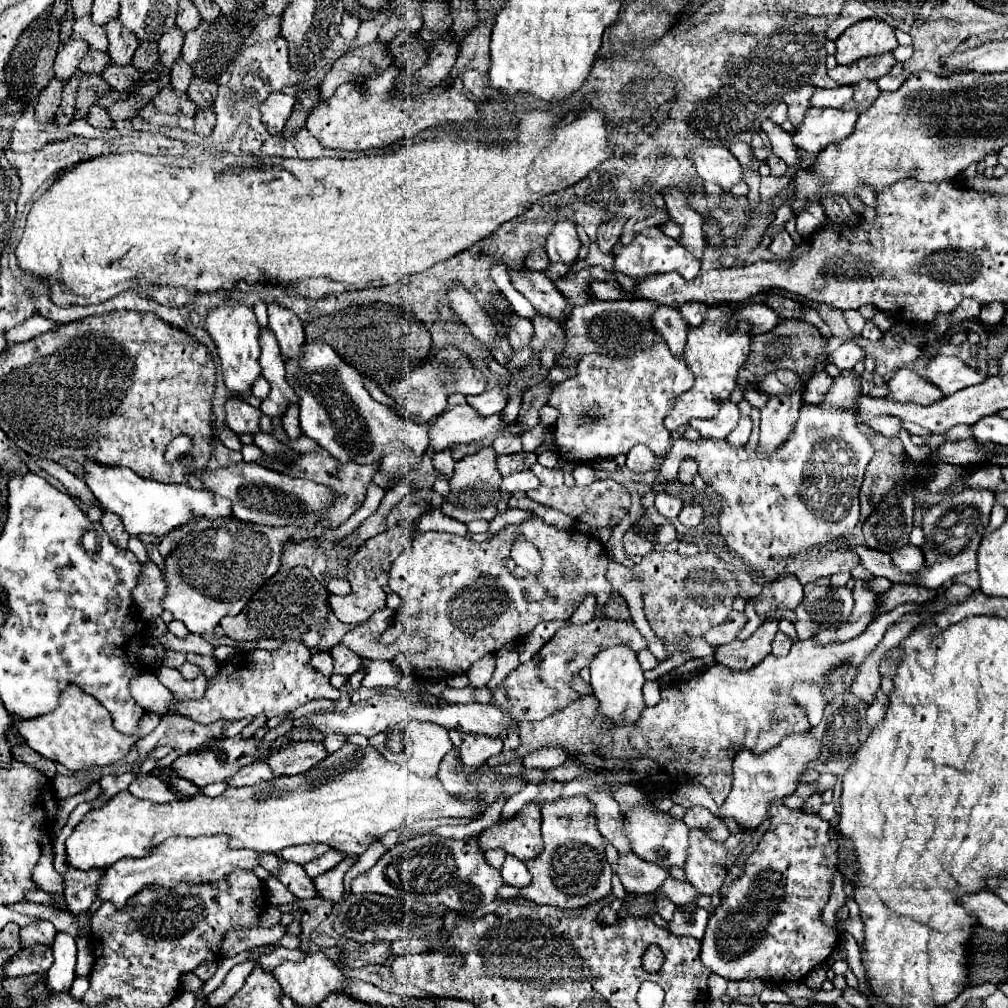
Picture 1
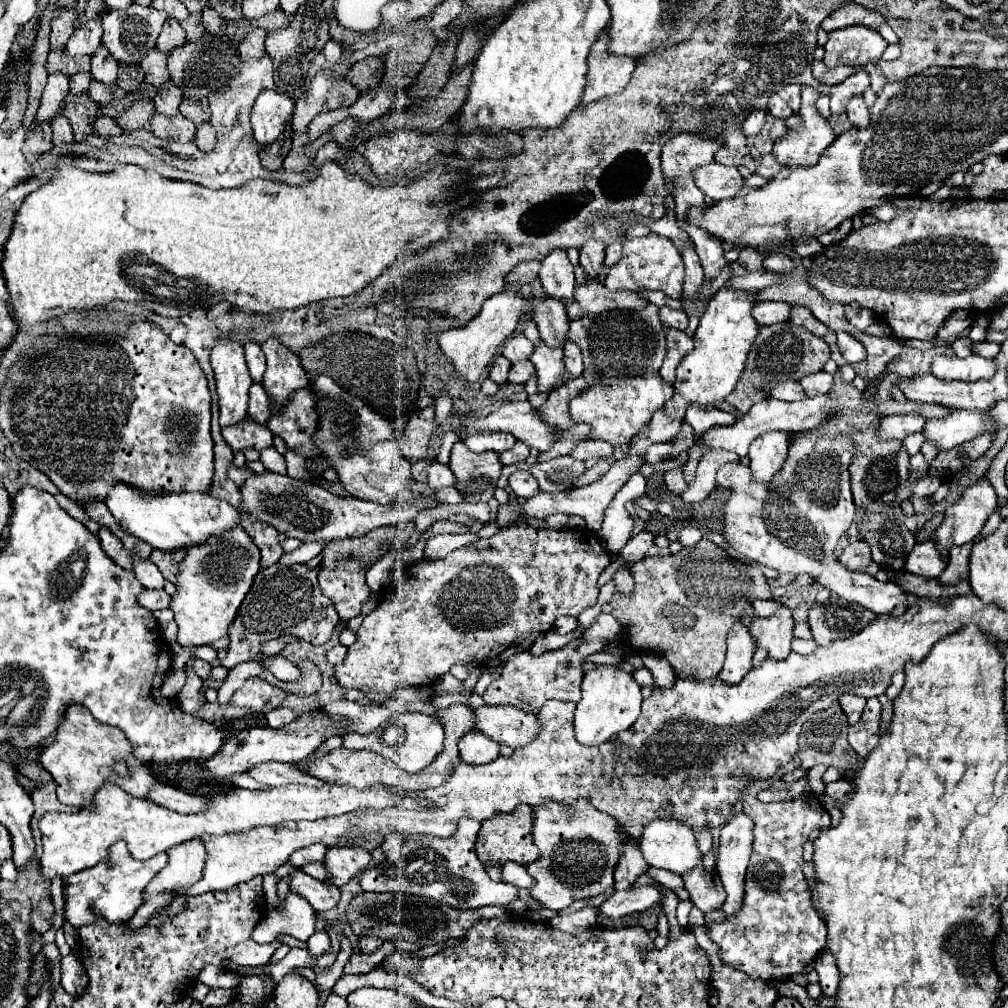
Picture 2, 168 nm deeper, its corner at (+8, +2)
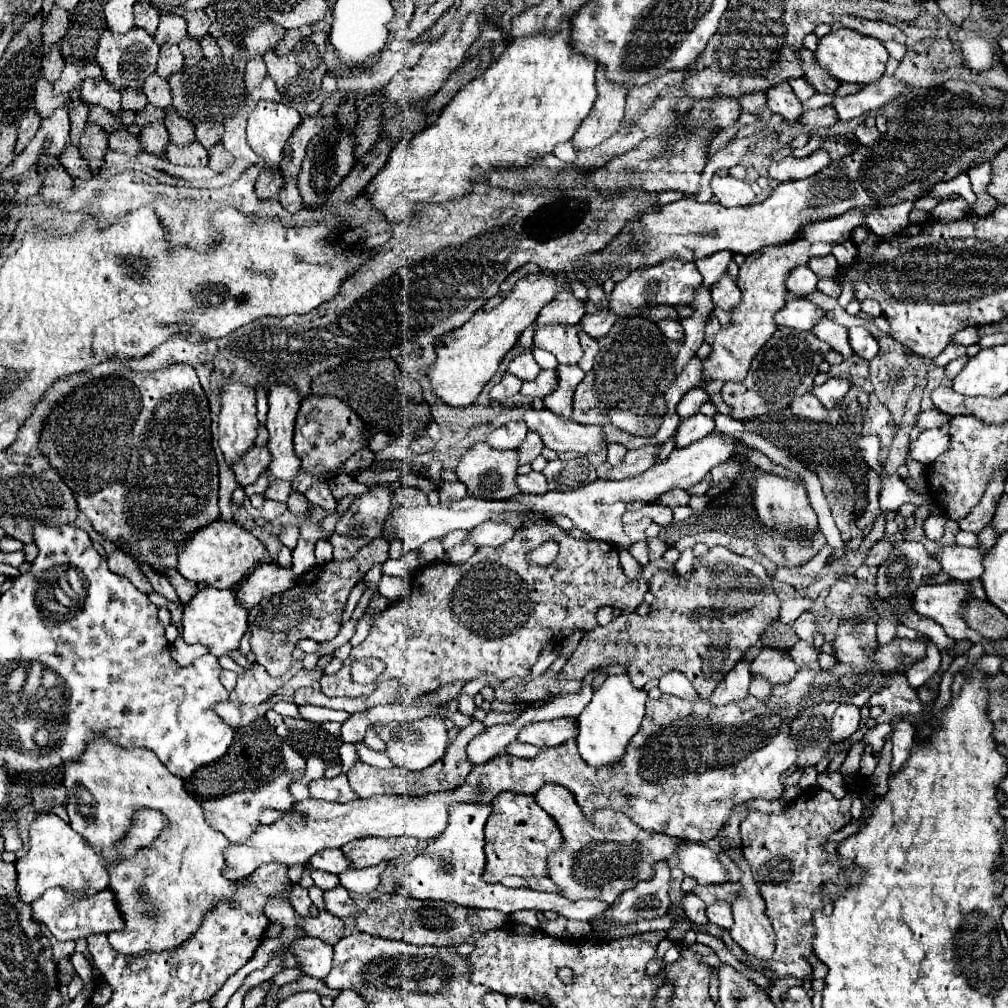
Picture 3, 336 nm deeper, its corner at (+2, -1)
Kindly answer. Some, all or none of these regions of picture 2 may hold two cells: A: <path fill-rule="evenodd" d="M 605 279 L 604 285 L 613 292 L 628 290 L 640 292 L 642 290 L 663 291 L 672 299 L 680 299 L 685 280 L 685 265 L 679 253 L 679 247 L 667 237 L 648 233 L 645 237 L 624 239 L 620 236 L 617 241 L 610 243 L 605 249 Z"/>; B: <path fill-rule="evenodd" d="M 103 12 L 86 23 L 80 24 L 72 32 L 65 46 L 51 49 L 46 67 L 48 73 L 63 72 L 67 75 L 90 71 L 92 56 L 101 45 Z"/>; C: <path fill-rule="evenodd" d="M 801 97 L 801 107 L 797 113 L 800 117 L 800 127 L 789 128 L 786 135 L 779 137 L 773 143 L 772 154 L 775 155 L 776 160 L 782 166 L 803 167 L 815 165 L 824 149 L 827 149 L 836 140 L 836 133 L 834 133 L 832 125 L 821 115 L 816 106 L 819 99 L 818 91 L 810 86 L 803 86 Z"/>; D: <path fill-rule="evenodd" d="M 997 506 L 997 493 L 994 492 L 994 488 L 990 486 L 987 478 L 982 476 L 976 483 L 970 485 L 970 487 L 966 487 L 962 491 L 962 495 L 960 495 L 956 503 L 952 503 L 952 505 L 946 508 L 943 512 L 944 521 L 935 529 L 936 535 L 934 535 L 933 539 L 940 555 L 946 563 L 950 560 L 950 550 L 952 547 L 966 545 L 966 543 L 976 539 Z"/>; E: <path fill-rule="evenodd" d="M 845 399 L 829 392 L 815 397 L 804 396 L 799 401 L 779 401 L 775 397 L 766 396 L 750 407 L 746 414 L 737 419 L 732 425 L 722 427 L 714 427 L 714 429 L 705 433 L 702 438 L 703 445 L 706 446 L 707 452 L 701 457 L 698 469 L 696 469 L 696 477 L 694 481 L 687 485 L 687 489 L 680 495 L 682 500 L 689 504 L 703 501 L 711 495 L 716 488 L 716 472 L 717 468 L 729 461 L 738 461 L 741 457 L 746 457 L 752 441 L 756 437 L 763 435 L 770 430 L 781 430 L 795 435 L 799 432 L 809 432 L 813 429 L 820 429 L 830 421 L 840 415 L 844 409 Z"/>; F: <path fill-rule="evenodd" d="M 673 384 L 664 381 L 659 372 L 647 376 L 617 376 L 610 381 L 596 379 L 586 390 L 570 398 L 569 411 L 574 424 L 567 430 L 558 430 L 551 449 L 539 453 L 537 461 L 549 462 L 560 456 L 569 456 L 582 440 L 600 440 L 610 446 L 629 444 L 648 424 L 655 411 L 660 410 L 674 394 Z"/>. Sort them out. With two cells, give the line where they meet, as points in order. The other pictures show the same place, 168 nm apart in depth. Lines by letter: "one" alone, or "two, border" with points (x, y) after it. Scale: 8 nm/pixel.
A: two, border (624, 239), (622, 241), (621, 256), (606, 269)
B: two, border (65, 46), (65, 53), (74, 58), (82, 55), (91, 56)
C: one
D: one
E: two, border (707, 451), (720, 447), (732, 450), (739, 457)
F: two, border (574, 424), (578, 422), (586, 424), (590, 429), (587, 435), (588, 438)

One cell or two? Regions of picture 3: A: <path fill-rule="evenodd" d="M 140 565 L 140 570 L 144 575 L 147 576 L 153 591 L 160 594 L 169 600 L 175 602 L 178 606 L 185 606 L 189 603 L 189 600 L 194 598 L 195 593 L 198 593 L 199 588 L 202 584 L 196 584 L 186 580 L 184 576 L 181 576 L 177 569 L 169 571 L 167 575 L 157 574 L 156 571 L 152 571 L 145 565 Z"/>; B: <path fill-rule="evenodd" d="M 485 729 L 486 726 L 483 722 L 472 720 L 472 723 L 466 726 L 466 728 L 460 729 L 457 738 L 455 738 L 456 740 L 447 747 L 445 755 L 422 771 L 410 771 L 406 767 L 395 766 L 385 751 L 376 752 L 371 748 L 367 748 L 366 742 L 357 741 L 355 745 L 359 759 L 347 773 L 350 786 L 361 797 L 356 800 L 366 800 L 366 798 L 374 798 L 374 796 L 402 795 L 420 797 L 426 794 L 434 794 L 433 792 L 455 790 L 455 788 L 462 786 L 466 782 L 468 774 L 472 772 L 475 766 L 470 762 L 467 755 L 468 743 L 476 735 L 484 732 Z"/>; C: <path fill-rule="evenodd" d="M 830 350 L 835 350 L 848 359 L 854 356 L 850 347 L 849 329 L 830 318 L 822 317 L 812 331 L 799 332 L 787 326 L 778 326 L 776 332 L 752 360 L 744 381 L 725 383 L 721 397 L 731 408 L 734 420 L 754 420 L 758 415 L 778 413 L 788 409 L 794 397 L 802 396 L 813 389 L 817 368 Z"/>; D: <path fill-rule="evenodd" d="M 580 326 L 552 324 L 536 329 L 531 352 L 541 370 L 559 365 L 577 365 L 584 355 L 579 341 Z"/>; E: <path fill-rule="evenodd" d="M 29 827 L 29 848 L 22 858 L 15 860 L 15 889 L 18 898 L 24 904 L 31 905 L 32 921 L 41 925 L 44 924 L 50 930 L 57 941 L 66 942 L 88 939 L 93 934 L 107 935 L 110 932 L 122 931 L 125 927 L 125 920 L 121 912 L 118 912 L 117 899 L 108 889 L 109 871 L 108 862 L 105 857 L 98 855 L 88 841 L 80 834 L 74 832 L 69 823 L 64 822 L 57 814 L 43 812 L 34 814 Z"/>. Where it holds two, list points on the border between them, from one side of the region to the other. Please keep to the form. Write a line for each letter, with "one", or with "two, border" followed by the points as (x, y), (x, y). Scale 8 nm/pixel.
A: two, border (167, 575), (167, 580), (173, 587), (177, 598), (184, 605)
B: two, border (359, 759), (369, 765), (382, 768), (394, 766)
C: two, border (810, 331), (825, 341), (832, 349)
D: two, border (534, 347), (549, 351), (559, 364)
E: two, border (107, 889), (98, 890), (85, 896), (72, 894), (61, 887), (50, 887), (31, 905)

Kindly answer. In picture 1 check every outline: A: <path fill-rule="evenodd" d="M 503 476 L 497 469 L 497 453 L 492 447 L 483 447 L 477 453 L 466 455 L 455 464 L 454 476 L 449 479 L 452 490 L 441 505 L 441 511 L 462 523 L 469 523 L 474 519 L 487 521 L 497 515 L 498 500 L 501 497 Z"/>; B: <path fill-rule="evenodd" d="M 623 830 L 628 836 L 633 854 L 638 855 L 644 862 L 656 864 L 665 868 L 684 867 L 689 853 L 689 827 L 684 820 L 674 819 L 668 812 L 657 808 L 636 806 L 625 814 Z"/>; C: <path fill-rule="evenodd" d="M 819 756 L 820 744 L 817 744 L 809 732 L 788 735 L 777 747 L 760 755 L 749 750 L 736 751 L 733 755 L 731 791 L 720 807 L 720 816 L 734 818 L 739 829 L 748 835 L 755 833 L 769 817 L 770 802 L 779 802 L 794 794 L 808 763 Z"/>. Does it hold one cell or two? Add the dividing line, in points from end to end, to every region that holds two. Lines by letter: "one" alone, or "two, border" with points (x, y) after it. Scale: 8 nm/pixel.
A: one
B: one
C: one

